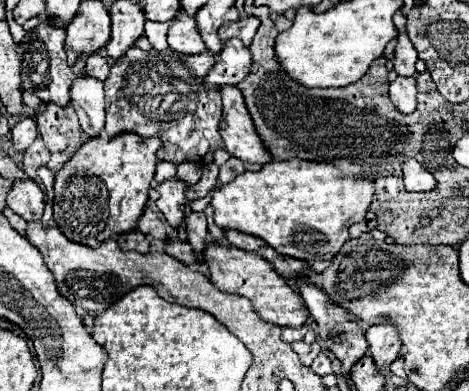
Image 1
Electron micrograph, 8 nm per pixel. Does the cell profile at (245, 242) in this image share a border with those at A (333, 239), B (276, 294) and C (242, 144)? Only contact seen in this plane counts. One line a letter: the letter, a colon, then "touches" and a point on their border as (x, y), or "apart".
A: touches (251, 235)
B: touches (248, 251)
C: apart

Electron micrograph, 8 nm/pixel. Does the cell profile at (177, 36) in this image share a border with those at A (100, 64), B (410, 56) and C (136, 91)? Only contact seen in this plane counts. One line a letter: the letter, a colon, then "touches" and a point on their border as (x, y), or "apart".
A: apart
B: apart
C: touches (184, 53)

